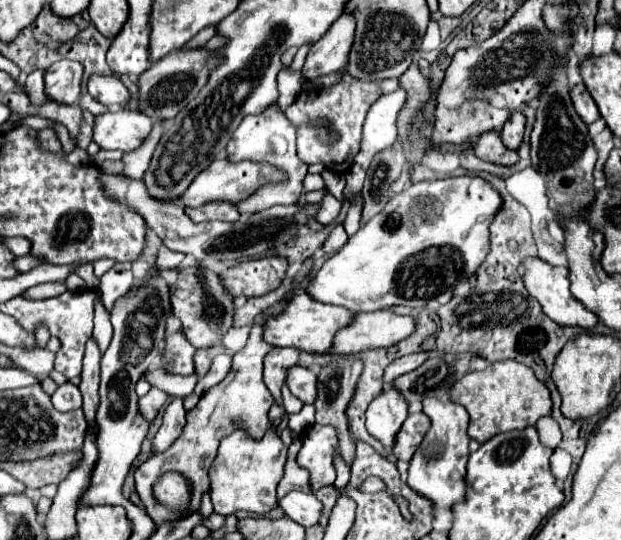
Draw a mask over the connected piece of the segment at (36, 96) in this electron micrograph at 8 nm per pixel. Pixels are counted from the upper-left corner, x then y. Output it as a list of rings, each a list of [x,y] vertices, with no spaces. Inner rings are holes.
[[[35,70],[35,72],[31,72],[29,76],[27,76],[27,82],[25,82],[25,86],[27,86],[27,94],[29,94],[29,98],[31,98],[31,102],[35,102],[35,104],[45,104],[47,100],[45,100],[45,80],[43,80],[43,76],[45,76],[45,70]]]

